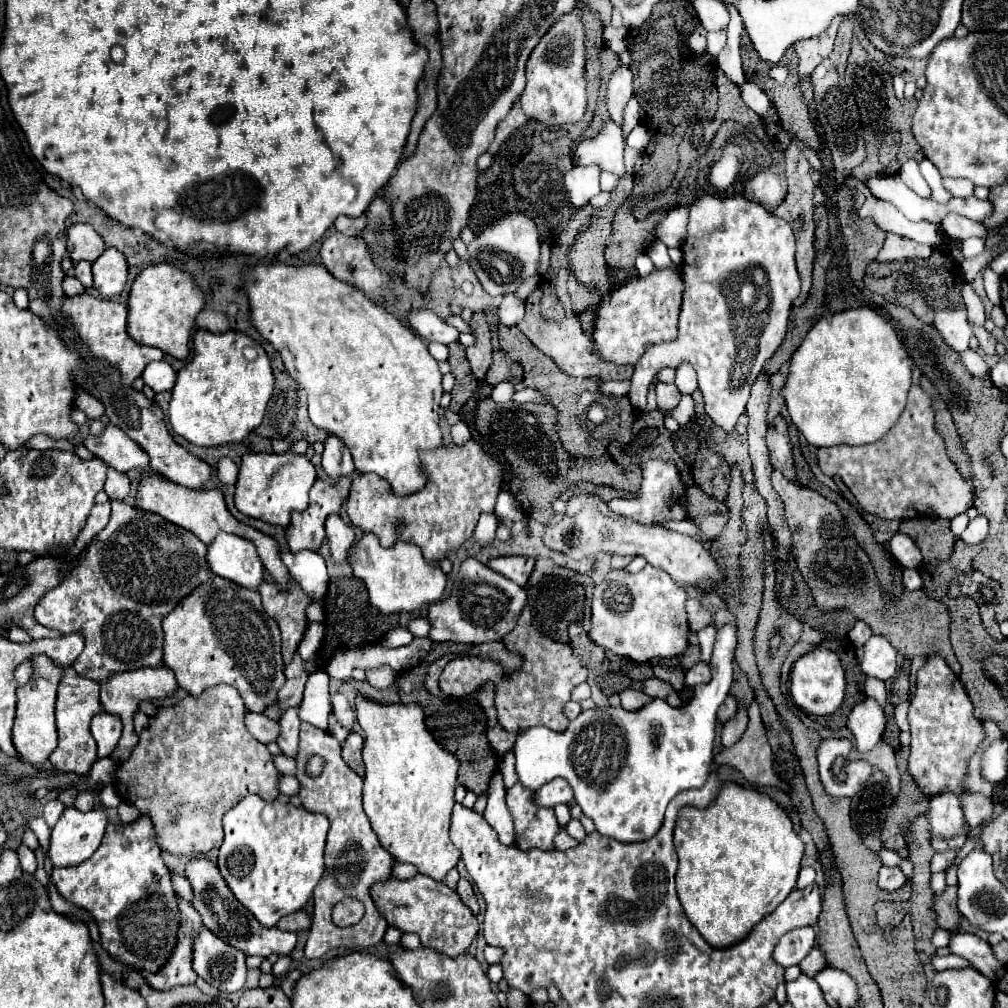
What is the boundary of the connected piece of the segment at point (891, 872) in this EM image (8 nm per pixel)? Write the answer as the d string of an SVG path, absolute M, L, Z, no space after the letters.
M882 866L880 868L880 876L878 876L878 886L882 890L898 890L902 884L906 882L906 876L900 868L888 868L888 866Z

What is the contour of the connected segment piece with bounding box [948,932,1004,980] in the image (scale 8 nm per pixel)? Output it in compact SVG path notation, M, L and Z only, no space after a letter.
M962 932L952 934L948 948L952 954L958 954L958 956L966 958L968 962L972 962L972 966L976 966L976 970L980 970L990 980L994 980L998 974L1000 976L1004 974L1004 964L1000 964L994 958L990 944L980 940L974 934L962 934Z

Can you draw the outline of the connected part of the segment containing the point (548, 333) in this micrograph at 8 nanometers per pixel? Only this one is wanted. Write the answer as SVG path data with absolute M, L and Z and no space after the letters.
M542 290L532 292L526 298L526 316L524 316L524 324L520 322L518 328L520 332L526 334L526 338L546 356L550 356L568 376L598 376L604 380L628 380L634 374L632 366L616 366L612 362L604 362L604 358L600 360L600 356L592 350L592 340L586 338L582 326L580 326L580 318L576 316L572 310L566 313L562 322L556 320L546 320L540 316L540 300L542 300Z

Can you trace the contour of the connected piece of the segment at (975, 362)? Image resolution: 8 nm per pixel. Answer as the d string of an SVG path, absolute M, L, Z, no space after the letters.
M964 350L964 354L960 354L960 358L962 358L962 364L970 370L970 374L974 374L974 376L978 376L978 378L982 378L984 374L988 374L988 364L984 362L984 358L980 356L980 354L976 354L974 350Z

